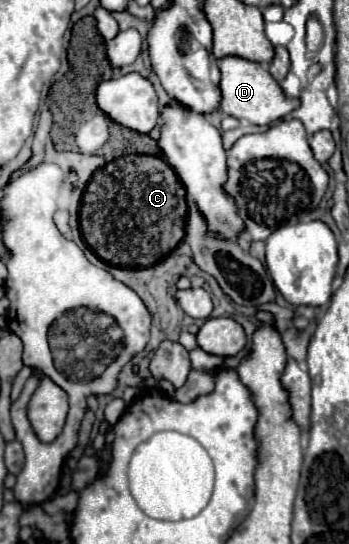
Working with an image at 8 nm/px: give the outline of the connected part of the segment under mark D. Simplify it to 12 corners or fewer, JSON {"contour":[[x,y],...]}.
{"contour":[[225,56],[219,110],[267,124],[295,108],[263,64]]}

